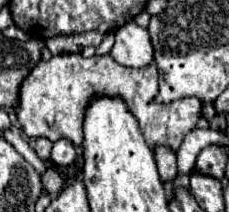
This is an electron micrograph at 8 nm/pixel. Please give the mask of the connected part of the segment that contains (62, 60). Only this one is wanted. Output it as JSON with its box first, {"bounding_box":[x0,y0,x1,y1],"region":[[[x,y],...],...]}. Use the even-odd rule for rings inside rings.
{"bounding_box":[16,53,202,151],"region":[[[78,53],[54,55],[50,61],[40,61],[26,81],[20,87],[20,99],[16,107],[18,121],[22,131],[32,137],[40,139],[46,137],[52,143],[58,139],[68,139],[74,147],[82,145],[82,127],[84,127],[84,113],[90,107],[92,99],[96,97],[120,97],[130,113],[138,119],[140,131],[150,149],[164,145],[172,151],[178,151],[186,133],[196,129],[200,119],[202,103],[196,97],[176,99],[174,103],[156,103],[158,95],[158,69],[154,65],[146,65],[140,69],[124,67],[116,63],[110,55],[102,57],[80,57]]]}

